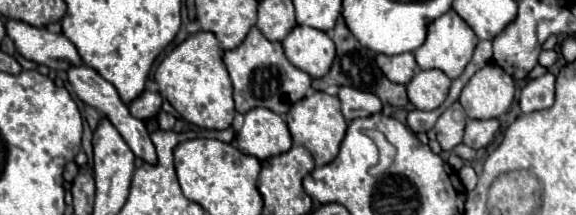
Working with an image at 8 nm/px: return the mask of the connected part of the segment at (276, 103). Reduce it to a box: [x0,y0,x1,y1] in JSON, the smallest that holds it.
[223,27,311,115]

